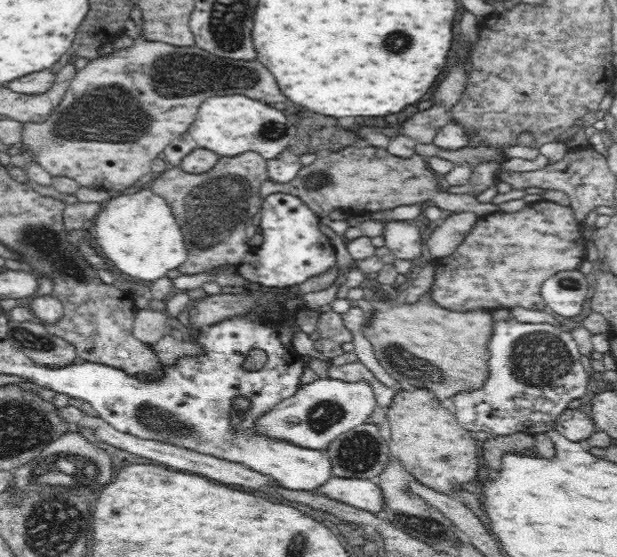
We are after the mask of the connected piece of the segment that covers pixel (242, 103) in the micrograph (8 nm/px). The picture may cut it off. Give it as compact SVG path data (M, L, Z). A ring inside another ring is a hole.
M244 95L212 96L200 104L200 110L195 114L192 128L187 132L192 134L198 148L212 150L220 156L238 156L242 152L254 150L266 160L278 158L282 148L290 146L292 136L296 134L296 126L276 108L262 104L258 100L246 98ZM200 138L200 140L198 140ZM254 146L254 148L250 148Z

